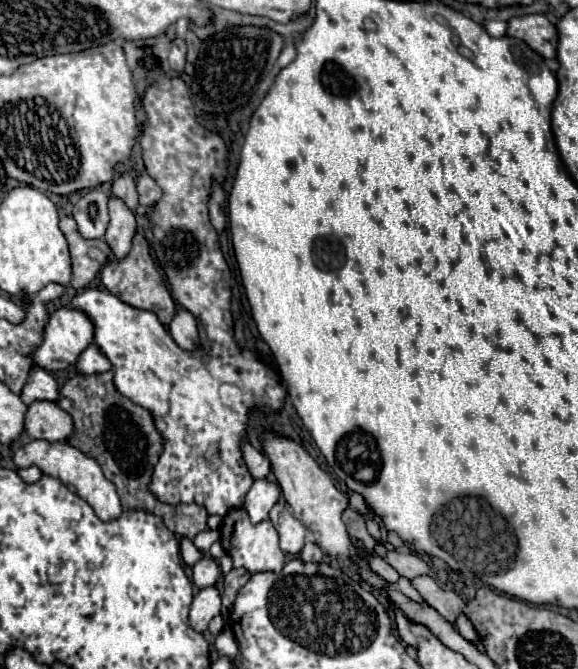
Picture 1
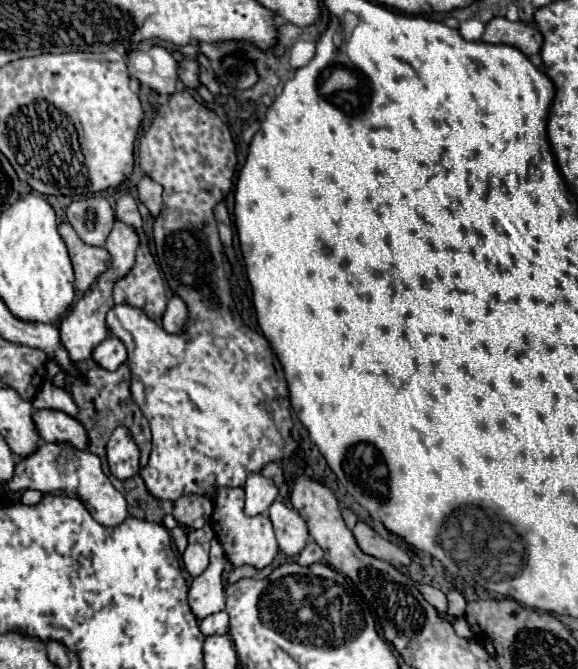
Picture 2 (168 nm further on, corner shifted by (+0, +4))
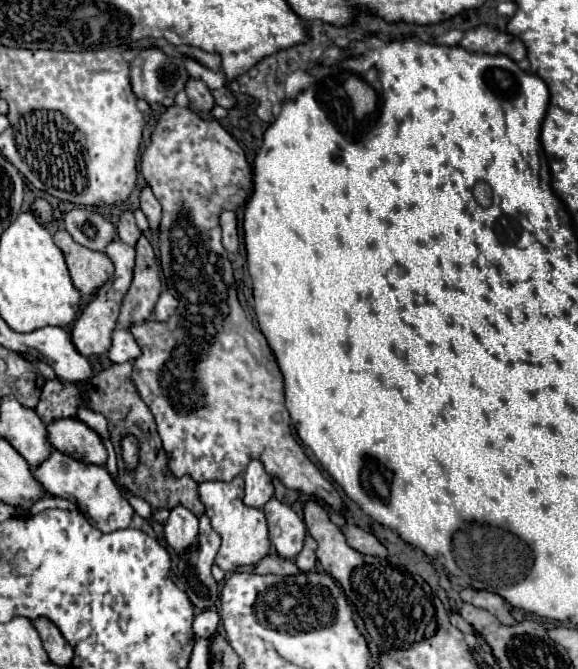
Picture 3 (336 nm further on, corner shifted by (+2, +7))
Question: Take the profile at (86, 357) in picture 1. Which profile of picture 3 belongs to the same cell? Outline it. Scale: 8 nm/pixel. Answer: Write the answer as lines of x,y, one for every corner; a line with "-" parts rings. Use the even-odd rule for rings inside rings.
116,329
112,333
112,345
108,349
108,359
112,363
126,363
134,361
140,355
140,347
134,341
132,333
126,329

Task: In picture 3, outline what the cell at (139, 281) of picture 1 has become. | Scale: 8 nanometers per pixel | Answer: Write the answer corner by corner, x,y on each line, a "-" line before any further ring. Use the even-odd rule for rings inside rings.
142,235
136,243
134,279
120,307
118,317
120,327
148,321
154,313
158,295
160,295
160,263
154,255
152,245

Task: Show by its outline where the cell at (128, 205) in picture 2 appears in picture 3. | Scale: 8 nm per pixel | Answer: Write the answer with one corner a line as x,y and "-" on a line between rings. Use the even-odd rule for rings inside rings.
124,211
120,215
120,221
118,221
118,237
128,243
128,245
136,245
138,237
140,237
140,229
136,227
136,221
134,221
134,213
132,211

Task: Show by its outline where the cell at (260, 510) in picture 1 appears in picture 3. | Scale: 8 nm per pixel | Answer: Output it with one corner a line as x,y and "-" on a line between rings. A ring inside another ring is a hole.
250,461
248,469
244,473
246,481
246,495
244,495
244,505
262,509
270,497
274,495
274,485
272,485
272,475
268,475
262,467
260,461

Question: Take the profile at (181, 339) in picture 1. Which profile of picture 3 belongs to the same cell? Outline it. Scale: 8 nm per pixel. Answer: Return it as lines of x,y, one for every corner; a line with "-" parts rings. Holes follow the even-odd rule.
168,291
162,293
160,299
158,299
158,303
156,303
156,309
154,309
156,321
166,321
176,311
176,305
178,305
178,301

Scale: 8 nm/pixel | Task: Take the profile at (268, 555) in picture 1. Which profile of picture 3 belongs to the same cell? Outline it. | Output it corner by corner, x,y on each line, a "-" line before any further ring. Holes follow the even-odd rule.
234,477
232,481
204,481
198,485
200,501
206,507
206,515
210,517
212,527
222,537
222,547
218,551
216,563
224,571
234,571
240,565
256,565
262,557
268,555
270,539
264,511
248,507
242,503
244,497
244,479

